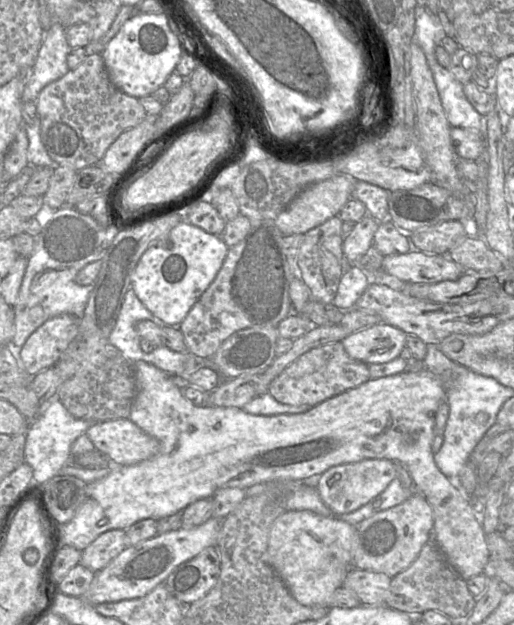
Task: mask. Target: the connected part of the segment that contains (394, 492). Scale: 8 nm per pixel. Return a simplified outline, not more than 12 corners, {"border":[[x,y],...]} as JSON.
{"border":[[396,477],[368,503],[337,517],[355,526],[414,493]]}

